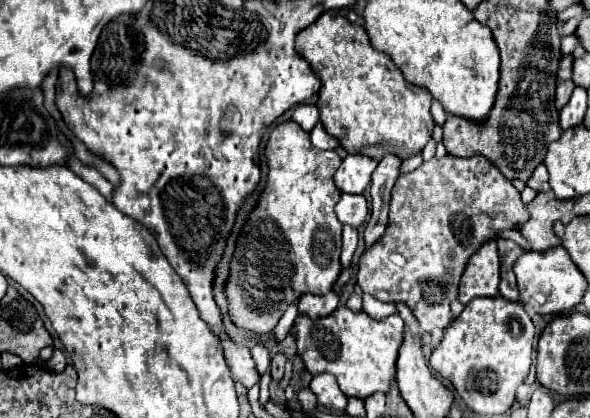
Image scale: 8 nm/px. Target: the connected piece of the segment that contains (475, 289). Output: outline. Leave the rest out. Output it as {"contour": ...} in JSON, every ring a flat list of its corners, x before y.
{"contour":[[485,242,481,246,481,252,473,254,469,260,469,266,465,268,465,274,461,276,459,286,459,300,463,304,469,304,477,296,497,296,499,294,499,252,497,242]]}

